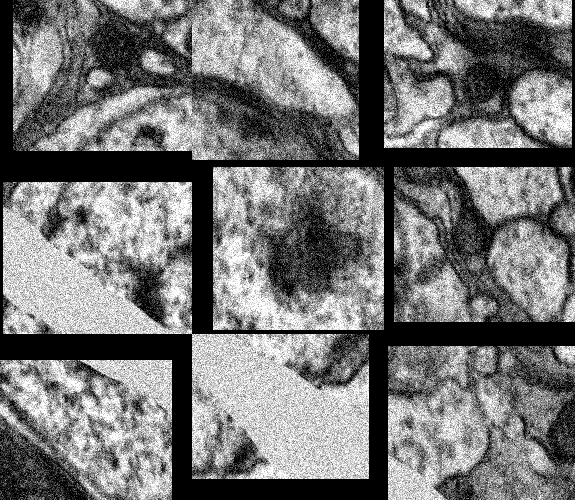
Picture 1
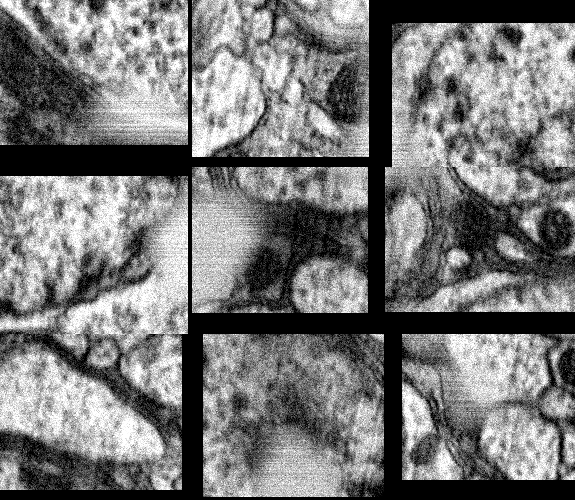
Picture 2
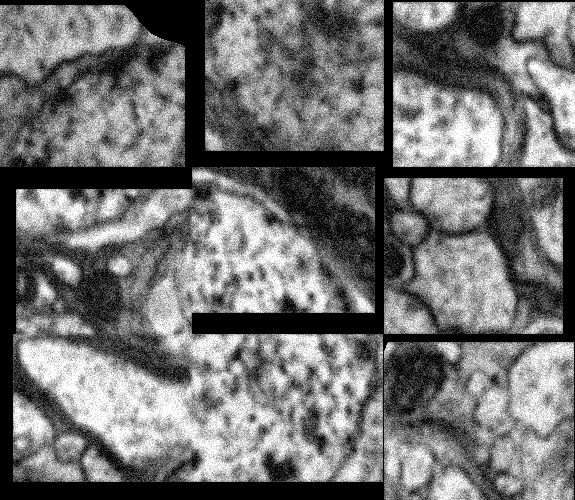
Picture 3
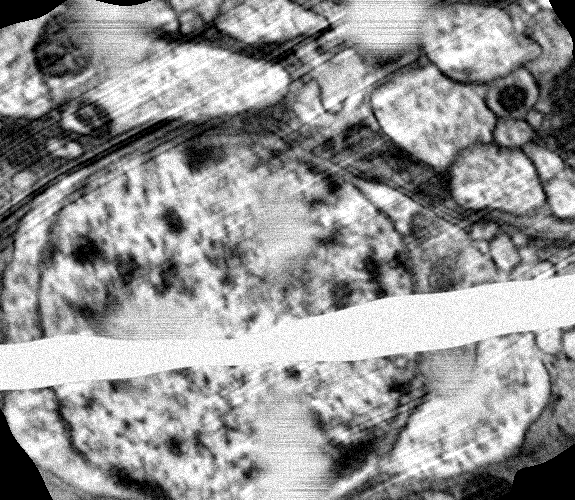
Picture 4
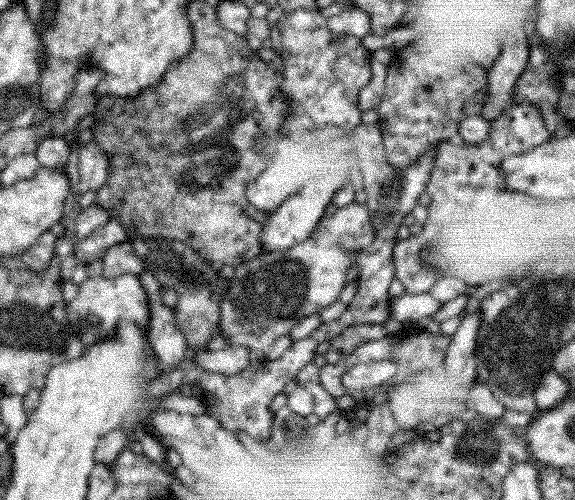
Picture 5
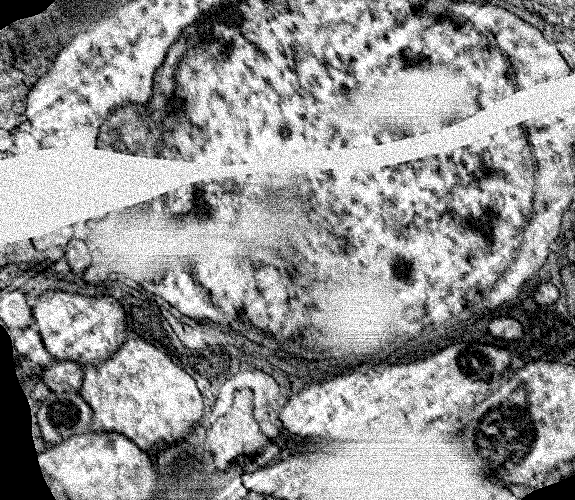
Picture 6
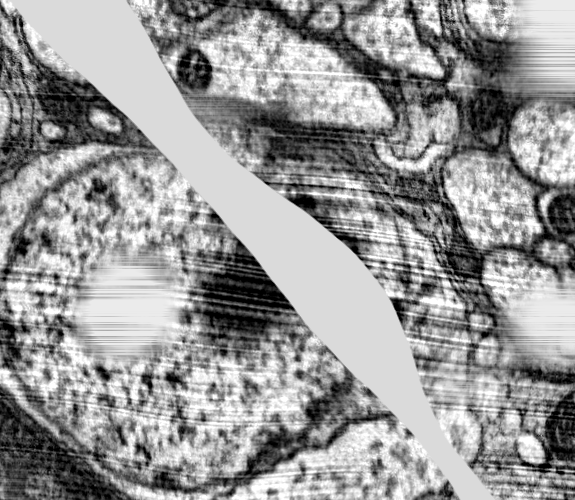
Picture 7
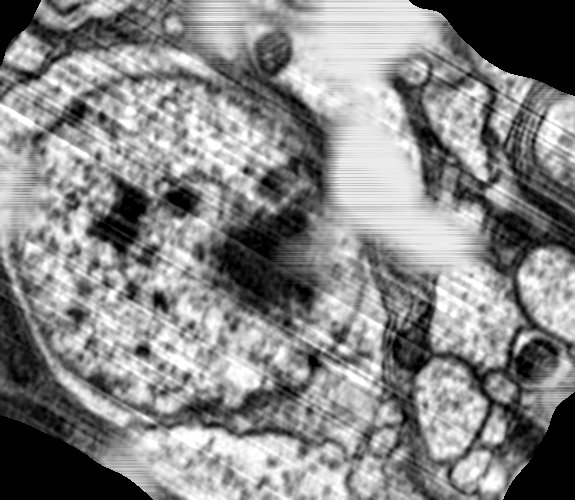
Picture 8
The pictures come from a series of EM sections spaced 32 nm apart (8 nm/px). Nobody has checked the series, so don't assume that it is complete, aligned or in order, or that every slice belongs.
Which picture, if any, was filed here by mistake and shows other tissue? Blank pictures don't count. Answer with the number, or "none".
5

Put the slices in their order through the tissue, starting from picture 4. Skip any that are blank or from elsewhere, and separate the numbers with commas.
4, 6, 3, 2, 1, 7, 8

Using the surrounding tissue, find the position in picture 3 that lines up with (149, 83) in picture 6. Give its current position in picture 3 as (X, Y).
(51, 68)

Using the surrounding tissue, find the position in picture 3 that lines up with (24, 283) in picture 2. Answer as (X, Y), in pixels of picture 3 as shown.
(177, 73)

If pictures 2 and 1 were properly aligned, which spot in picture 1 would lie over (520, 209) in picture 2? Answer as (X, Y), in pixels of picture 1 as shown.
(164, 24)

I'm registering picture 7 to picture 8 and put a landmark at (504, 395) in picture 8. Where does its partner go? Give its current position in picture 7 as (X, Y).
(562, 256)

